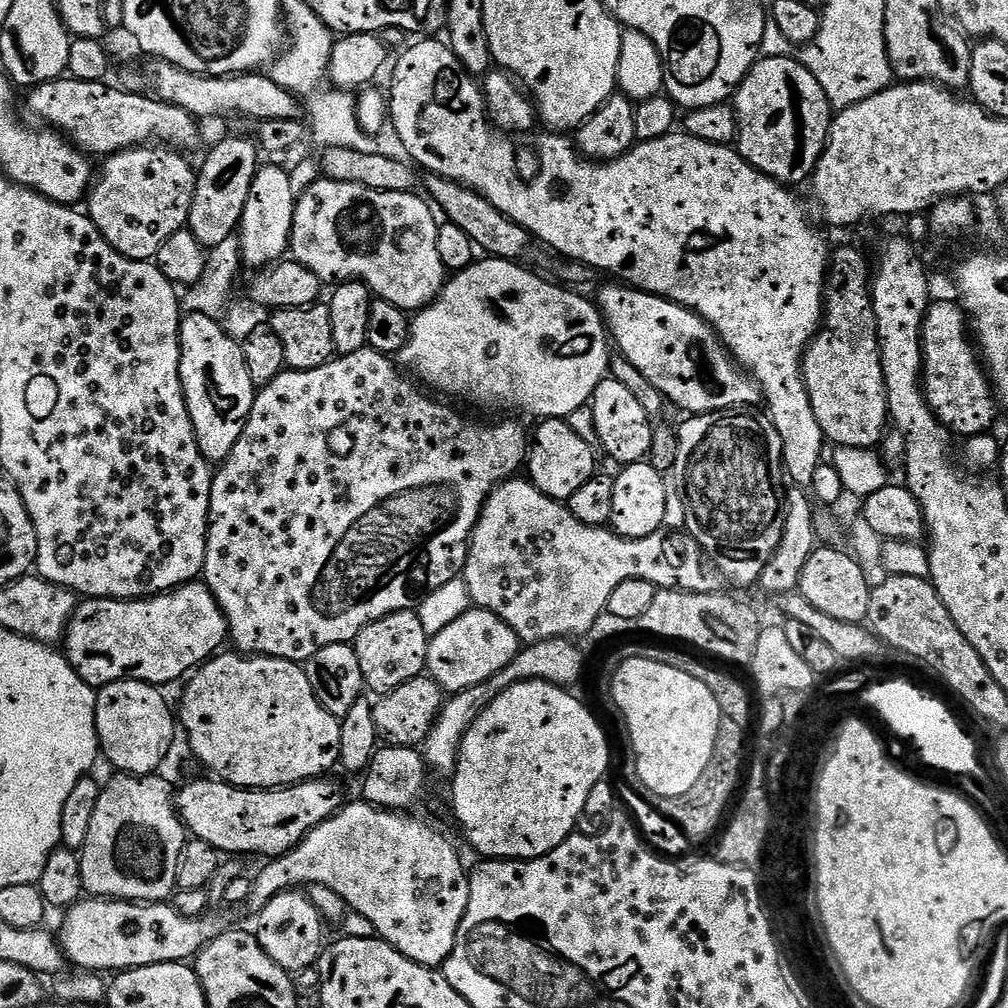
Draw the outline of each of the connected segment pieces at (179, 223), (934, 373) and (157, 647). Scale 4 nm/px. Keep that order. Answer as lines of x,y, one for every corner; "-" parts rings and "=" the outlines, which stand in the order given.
141,146
130,148
126,152
117,152
115,156
103,161
104,169
99,169
98,179
87,197
87,215
91,216
94,226
122,254
131,260
151,261
162,250
162,242
170,234
181,231
187,225
190,206
196,189
197,169
187,160
183,151
171,146
=
955,299
940,300
929,303
928,312
924,315
924,370
922,384
926,389
928,404
936,419
944,425
945,429
957,432
960,436
971,438
987,433
996,420
996,408
998,409
998,397
990,383
990,377
978,355
977,349
964,335
969,335
970,328
966,323
966,313
=
203,582
182,584
170,592
161,592
143,600
97,600
84,598
77,603
72,621
62,641
62,651
72,669
97,690
119,680
141,680
144,684
165,686
171,680
183,681
193,670
212,659
225,647
228,620
214,594

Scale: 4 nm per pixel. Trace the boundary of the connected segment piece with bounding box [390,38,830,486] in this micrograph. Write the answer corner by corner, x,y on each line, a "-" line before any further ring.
420,38
416,45
413,43
411,46
405,47
403,51
399,53
400,61
396,64
396,73
392,76
392,92
390,91
390,124
394,129
396,127
396,136
400,139
400,144
413,156
411,159
415,161
421,169
425,168
425,173
434,175
434,176
445,176
447,180
456,180
458,183
463,184
466,188
472,188
476,192
479,192
480,195
484,196
489,200
495,208
500,211
502,214
506,214
514,222
518,222
523,226
525,230
529,232
537,241
540,240
544,244
549,244
554,251
560,252
561,257
567,258
578,264
586,264
589,269
596,270
596,268
601,268
604,272
609,272
609,277
615,278
617,281
623,282
625,285
631,285
634,288
639,288
644,292
649,292
652,295
661,296
663,299
672,300
674,303
678,303
683,307
694,311
702,317
709,325
713,328
714,331
721,337
724,341
725,347
729,352
735,357
735,361
739,364
740,368
744,370
747,375
752,376
753,379
760,385
760,389
763,392
763,403
768,404
767,415
770,417
770,423
773,428
776,429
776,433
782,438
782,450
784,451
784,459
782,461
783,471
786,473
787,479
788,476
792,479
791,483
796,486
808,486
811,485
812,479
814,478
814,470
816,467
821,464
822,457
820,456
826,449
826,441
824,435
822,434
822,426
818,426
818,418
814,418
814,410
810,406
810,398
808,397
808,391
804,385
804,370
802,367
802,361
804,359
804,352
808,349
808,345
811,344
813,338
815,338
817,332
820,330
821,323
824,319
824,309
826,307
826,281
828,278
828,270
830,267
830,247
824,241
824,236
815,228
814,225
808,221
808,212
806,209
800,205
800,200
795,196
795,191
789,190
785,185
779,184
777,180
772,180
766,174
762,174
758,169
753,166
753,164
747,164
743,156
740,155
739,151
735,147
726,145
726,144
711,144
710,142
702,142
698,138
685,134
683,131
676,130
667,136
658,138
657,140
646,140
640,143
637,143
632,147
626,155
619,156
616,160
609,160
607,162
593,162
580,155
575,143
567,135
557,134
551,130
533,130
531,132
525,132
523,134
505,134
497,130
490,123
487,115
486,109
484,107
484,94
481,88
481,85
473,78
473,76
466,71
462,66
462,62
458,62
456,55
452,53
452,49
448,47
447,43
443,39
436,40
440,38

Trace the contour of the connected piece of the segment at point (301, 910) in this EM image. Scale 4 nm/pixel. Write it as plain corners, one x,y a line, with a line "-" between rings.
296,890
280,892
262,910
255,913
256,928
254,935
258,946
267,954
274,963
289,974
304,972
308,967
319,961
322,951
320,944
320,924
322,917
319,909
312,904
308,894

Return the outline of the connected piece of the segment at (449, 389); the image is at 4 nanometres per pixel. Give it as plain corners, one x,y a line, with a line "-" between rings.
480,258
470,267
455,273
428,307
420,309
411,317
408,341
403,350
398,353
399,363
409,373
417,372
429,384
427,385
429,389
437,388
448,396
461,396
472,404
501,404
504,408
521,408
532,416
540,416
539,418
567,418
570,414
574,414
574,410
585,407
591,401
595,388
610,372
610,351
608,352
610,332
604,318
597,305
591,299
588,301
586,297
579,296
576,293
579,291
563,283
553,282
551,279
543,280
542,277
535,276
530,269
523,268
524,266
523,263
515,260

